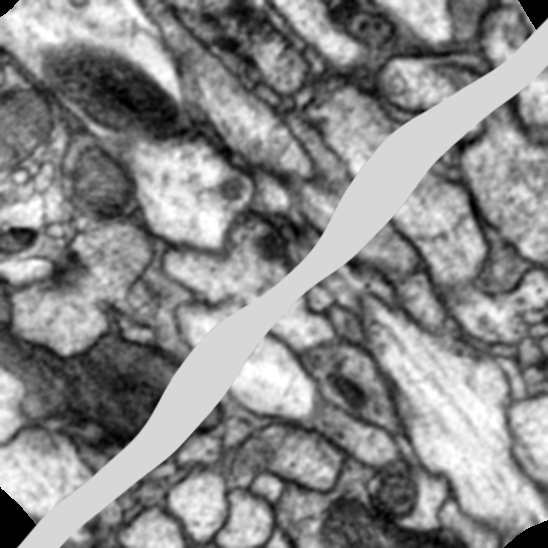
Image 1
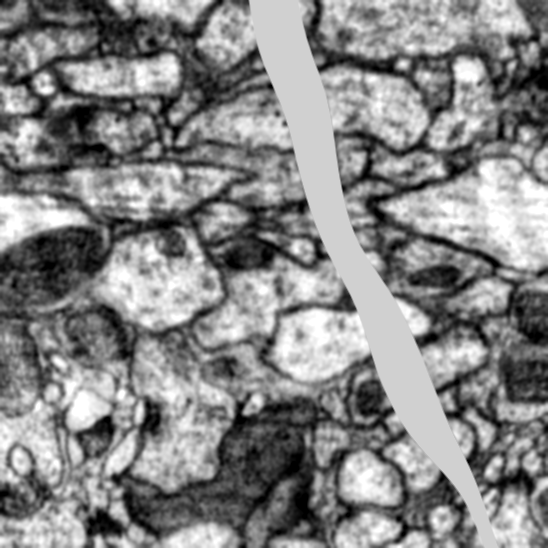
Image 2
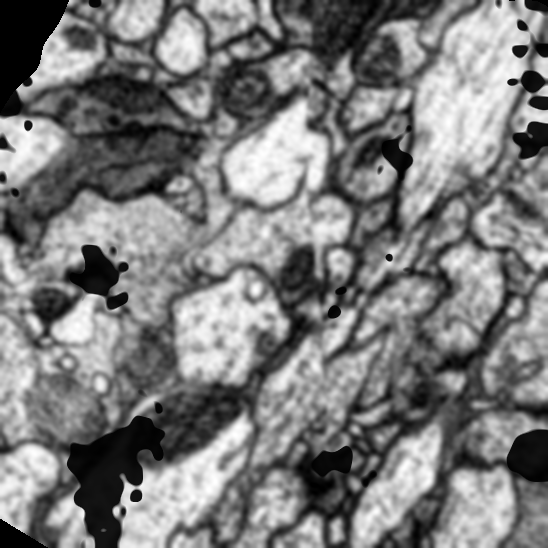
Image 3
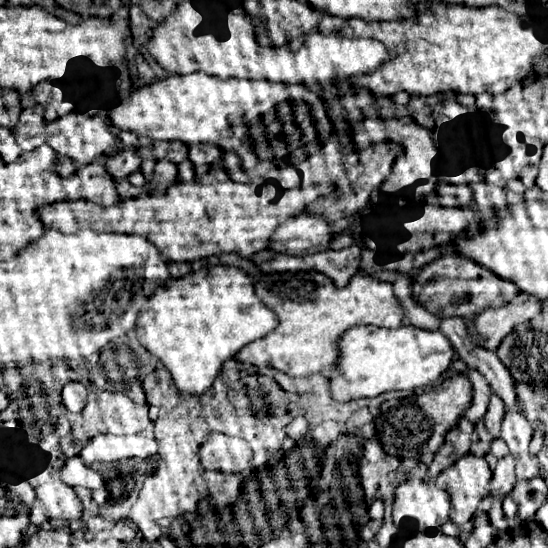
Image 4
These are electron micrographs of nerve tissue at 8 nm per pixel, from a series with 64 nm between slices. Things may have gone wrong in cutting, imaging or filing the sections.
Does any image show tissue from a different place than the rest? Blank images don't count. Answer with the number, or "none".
none

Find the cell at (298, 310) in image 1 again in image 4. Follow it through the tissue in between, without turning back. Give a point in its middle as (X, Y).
(312, 315)

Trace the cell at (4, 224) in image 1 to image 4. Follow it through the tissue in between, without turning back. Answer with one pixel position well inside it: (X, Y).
(105, 448)

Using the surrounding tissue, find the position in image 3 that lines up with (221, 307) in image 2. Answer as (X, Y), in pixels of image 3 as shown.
(237, 269)

